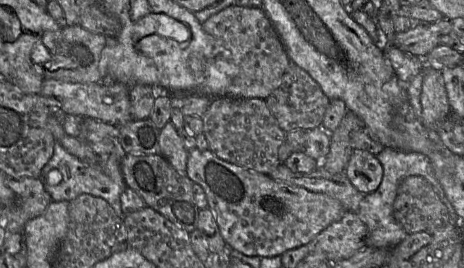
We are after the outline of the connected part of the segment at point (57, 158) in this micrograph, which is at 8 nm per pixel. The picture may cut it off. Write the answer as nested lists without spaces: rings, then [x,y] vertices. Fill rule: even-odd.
[[[113,140],[115,144],[114,152],[108,157],[101,157],[100,167],[91,167],[75,156],[68,153],[64,147],[56,141],[54,153],[48,163],[42,169],[42,182],[46,191],[51,195],[53,201],[72,201],[82,194],[90,194],[106,200],[114,209],[116,214],[123,218],[120,196],[127,188],[121,171],[120,161],[126,155],[119,144],[119,140]],[[51,170],[58,170],[62,174],[62,181],[57,185],[47,184],[48,173]]]

